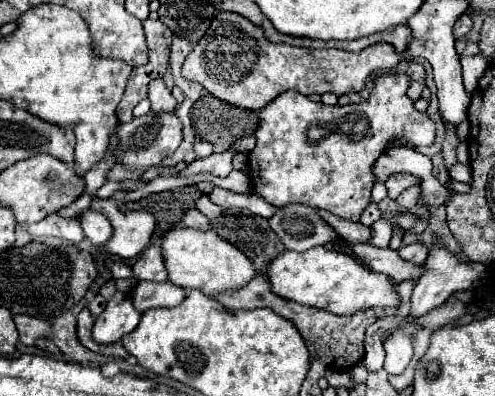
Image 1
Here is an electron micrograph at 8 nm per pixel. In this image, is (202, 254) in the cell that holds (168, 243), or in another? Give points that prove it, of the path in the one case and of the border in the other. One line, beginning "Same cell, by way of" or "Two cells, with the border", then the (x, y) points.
Same cell, by way of (185, 255)

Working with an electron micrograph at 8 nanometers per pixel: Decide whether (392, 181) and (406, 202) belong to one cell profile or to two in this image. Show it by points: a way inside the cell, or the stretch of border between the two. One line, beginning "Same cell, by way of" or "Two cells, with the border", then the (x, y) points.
Two cells, with the border (396, 199), (399, 197), (399, 194), (403, 192), (403, 190), (410, 188), (412, 185), (420, 183)

